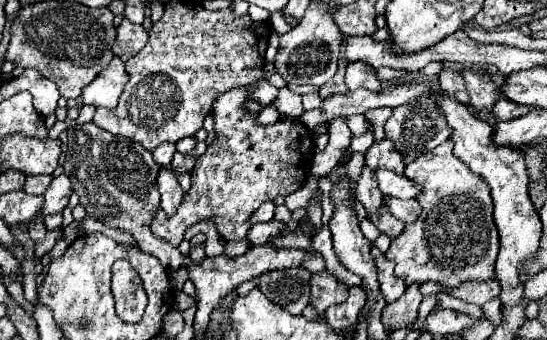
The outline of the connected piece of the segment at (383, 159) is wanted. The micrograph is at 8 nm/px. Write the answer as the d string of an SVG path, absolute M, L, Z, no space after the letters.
M380 139L370 145L370 149L366 151L366 165L370 169L376 169L376 167L392 169L398 175L404 173L402 155L392 147L392 141L388 141L388 139Z

